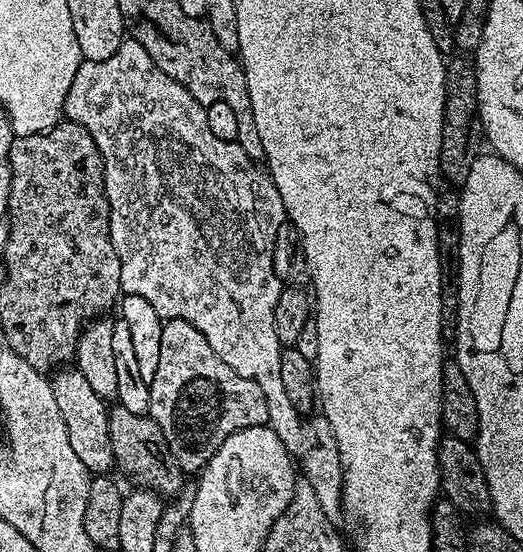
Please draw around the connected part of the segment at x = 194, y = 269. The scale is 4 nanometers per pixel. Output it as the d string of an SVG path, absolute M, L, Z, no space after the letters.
M124 38L121 42L121 46L117 46L117 50L113 50L113 54L109 54L109 58L105 58L101 62L84 60L83 63L79 65L77 78L71 79L69 90L65 93L63 115L70 123L76 124L77 126L85 126L85 130L89 130L93 142L97 142L97 150L103 159L103 192L106 194L107 201L109 202L109 230L111 231L111 241L117 250L117 258L121 262L122 291L128 296L140 296L141 298L145 298L145 302L149 302L149 306L153 306L153 310L157 310L157 314L163 317L164 321L184 320L193 326L197 326L197 330L201 330L201 334L205 334L205 342L209 342L209 346L213 346L213 350L217 350L217 358L221 358L221 362L227 363L228 366L233 366L233 370L237 370L237 374L241 374L241 378L249 378L253 382L257 382L257 386L261 386L261 391L265 393L265 402L269 406L269 418L267 419L267 424L277 434L277 438L281 438L285 450L297 461L298 467L301 469L302 479L307 484L313 486L313 490L317 493L317 499L320 502L321 510L325 510L325 518L338 521L343 507L343 467L341 466L341 450L337 450L337 438L333 438L333 426L329 426L329 422L322 414L311 414L305 419L304 413L299 412L297 406L293 406L293 402L289 402L289 397L285 395L285 386L281 382L281 345L277 338L277 330L273 326L273 310L277 306L277 298L281 298L285 286L277 278L277 274L274 270L273 246L277 242L277 230L281 230L281 226L288 223L288 218L285 206L281 202L281 194L277 194L277 186L273 182L270 172L267 171L266 167L260 166L256 161L251 160L249 154L245 154L245 150L238 142L228 146L224 141L218 140L218 138L209 131L209 118L207 117L206 107L204 107L200 101L194 100L189 94L189 90L185 90L180 84L173 82L173 78L169 78L169 74L165 74L165 70L161 70L161 66L157 66L157 62L153 62L153 58L149 58L149 54L145 54L145 46L141 46L141 42L137 42L133 38Z

